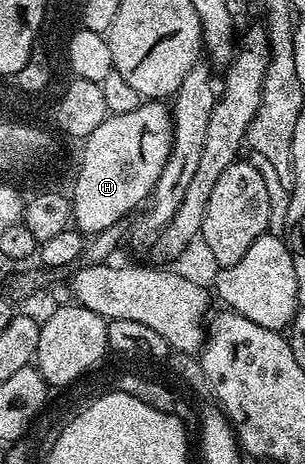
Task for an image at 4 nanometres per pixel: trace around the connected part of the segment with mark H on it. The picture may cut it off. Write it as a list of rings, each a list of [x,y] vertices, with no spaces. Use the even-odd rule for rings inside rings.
[[[142,102],[135,110],[127,110],[127,114],[110,114],[105,117],[103,122],[99,122],[99,126],[95,126],[95,130],[91,130],[90,137],[85,144],[80,145],[79,156],[81,156],[81,169],[77,172],[77,181],[73,184],[73,192],[71,191],[71,203],[73,206],[72,223],[78,232],[86,237],[92,238],[98,232],[107,230],[108,228],[118,227],[128,212],[135,208],[140,209],[142,205],[148,201],[153,194],[155,182],[159,182],[159,174],[163,174],[163,166],[167,166],[167,158],[171,154],[171,146],[173,145],[173,118],[170,109],[161,102]]]

